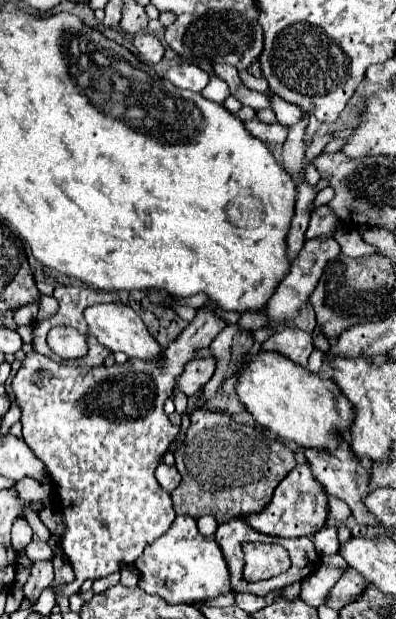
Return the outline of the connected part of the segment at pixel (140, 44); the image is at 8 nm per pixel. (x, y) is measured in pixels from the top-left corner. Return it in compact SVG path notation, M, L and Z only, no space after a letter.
M140 33L134 37L134 47L138 51L138 57L144 61L144 63L150 63L150 65L156 65L162 55L164 55L164 47L162 43L156 39L156 35L152 33Z

